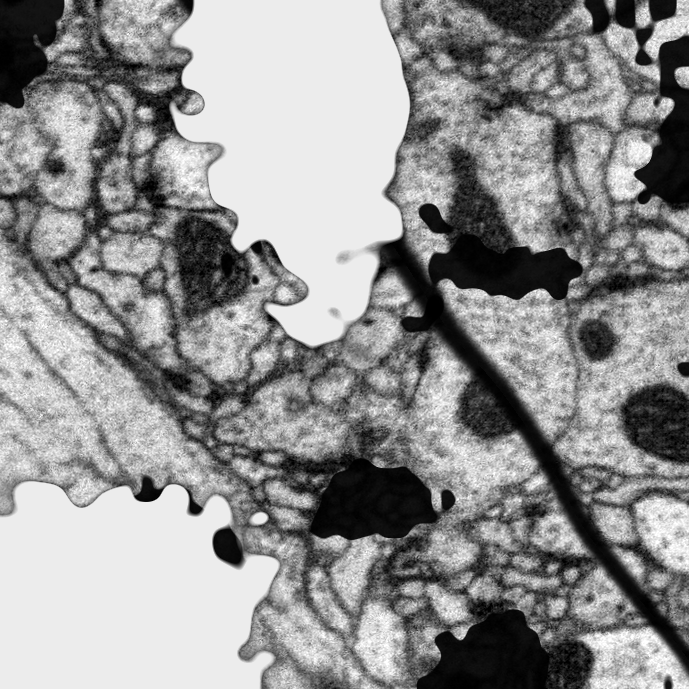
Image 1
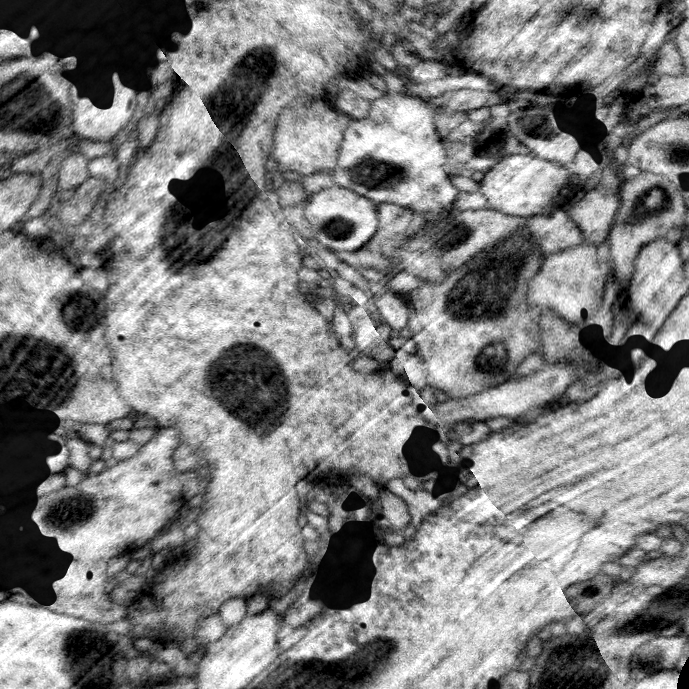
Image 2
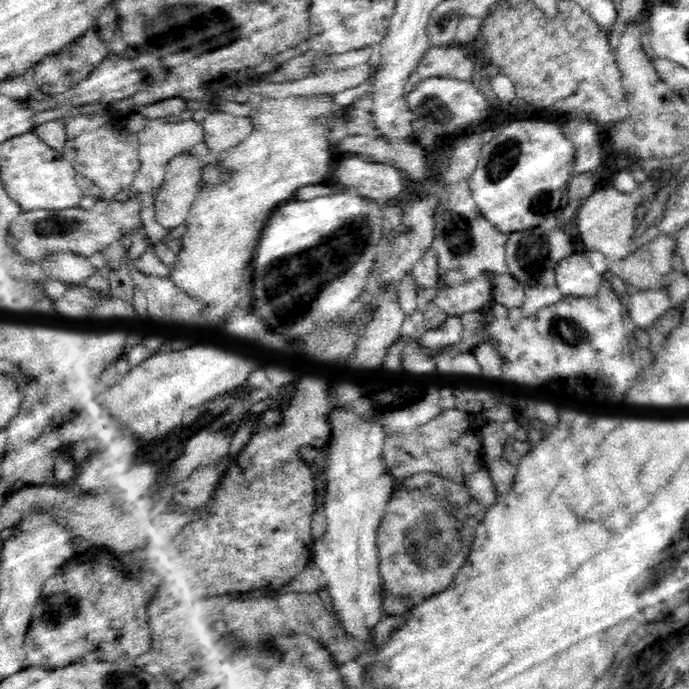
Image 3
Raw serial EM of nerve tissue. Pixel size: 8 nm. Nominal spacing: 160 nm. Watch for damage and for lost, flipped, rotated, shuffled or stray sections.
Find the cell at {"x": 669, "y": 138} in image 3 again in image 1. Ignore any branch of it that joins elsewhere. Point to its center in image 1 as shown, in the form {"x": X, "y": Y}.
{"x": 67, "y": 110}

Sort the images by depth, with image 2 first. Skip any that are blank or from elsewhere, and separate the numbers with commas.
2, 1, 3

